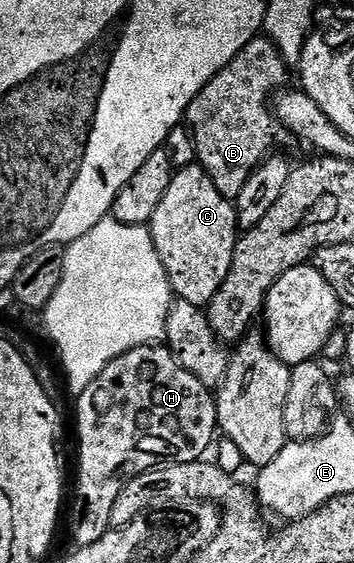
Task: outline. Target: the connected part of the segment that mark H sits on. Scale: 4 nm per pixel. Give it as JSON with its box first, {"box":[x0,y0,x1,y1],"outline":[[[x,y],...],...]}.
{"box":[70,343,219,547],"outline":[[[162,343],[136,347],[112,359],[76,401],[78,494],[70,509],[70,537],[78,547],[110,532],[112,503],[127,481],[161,465],[203,460],[219,432],[215,394],[192,371],[180,367]]]}

